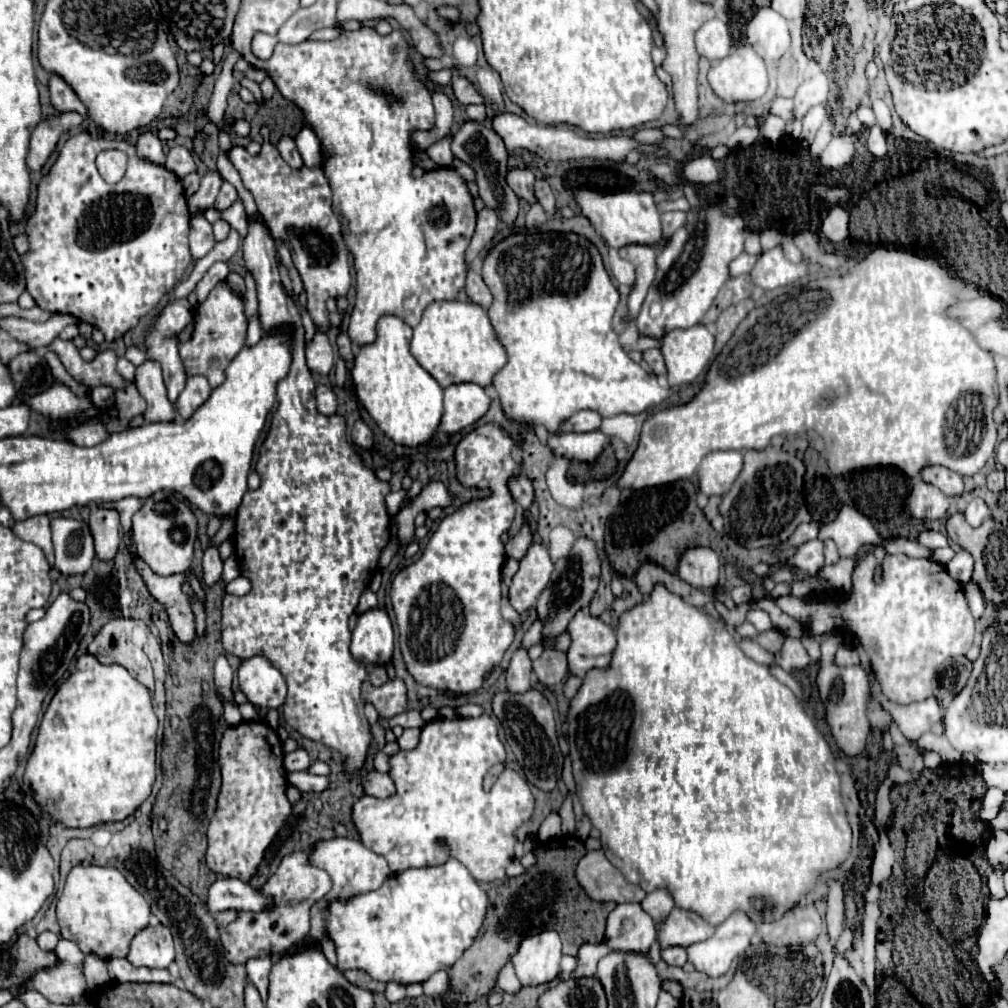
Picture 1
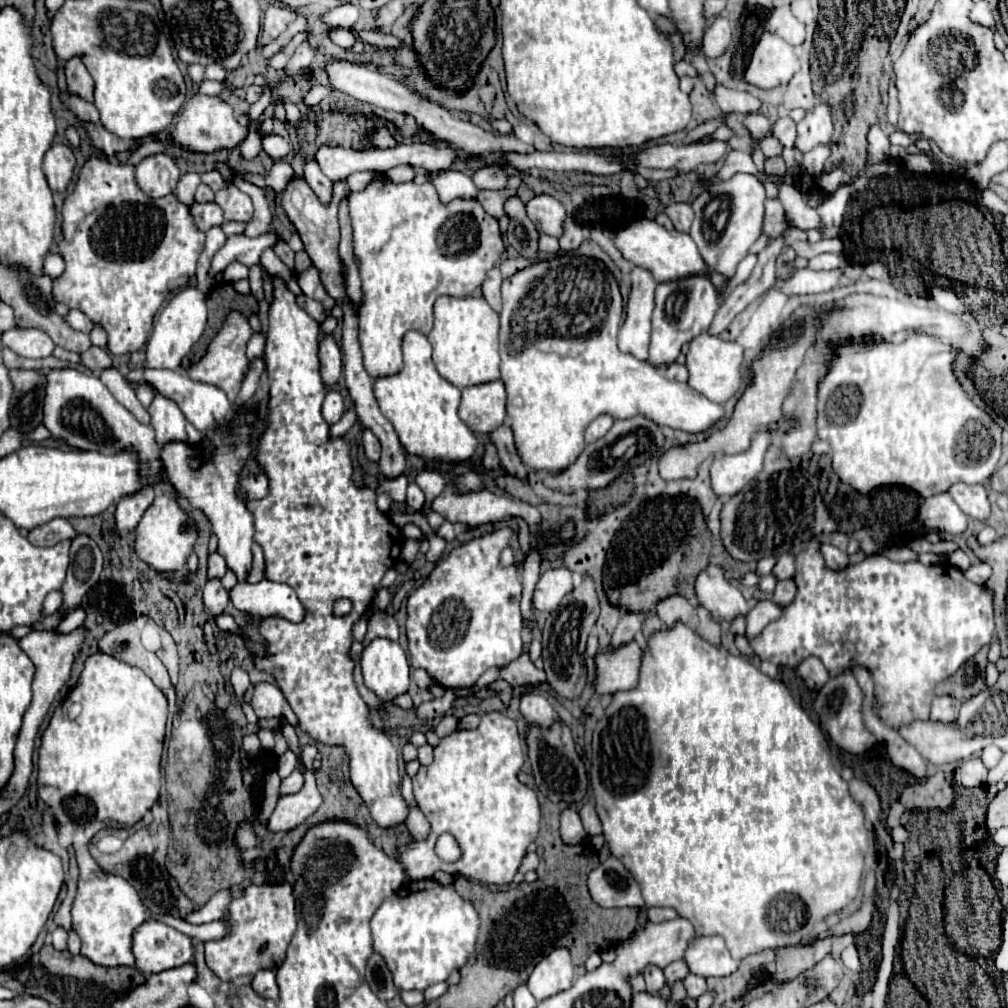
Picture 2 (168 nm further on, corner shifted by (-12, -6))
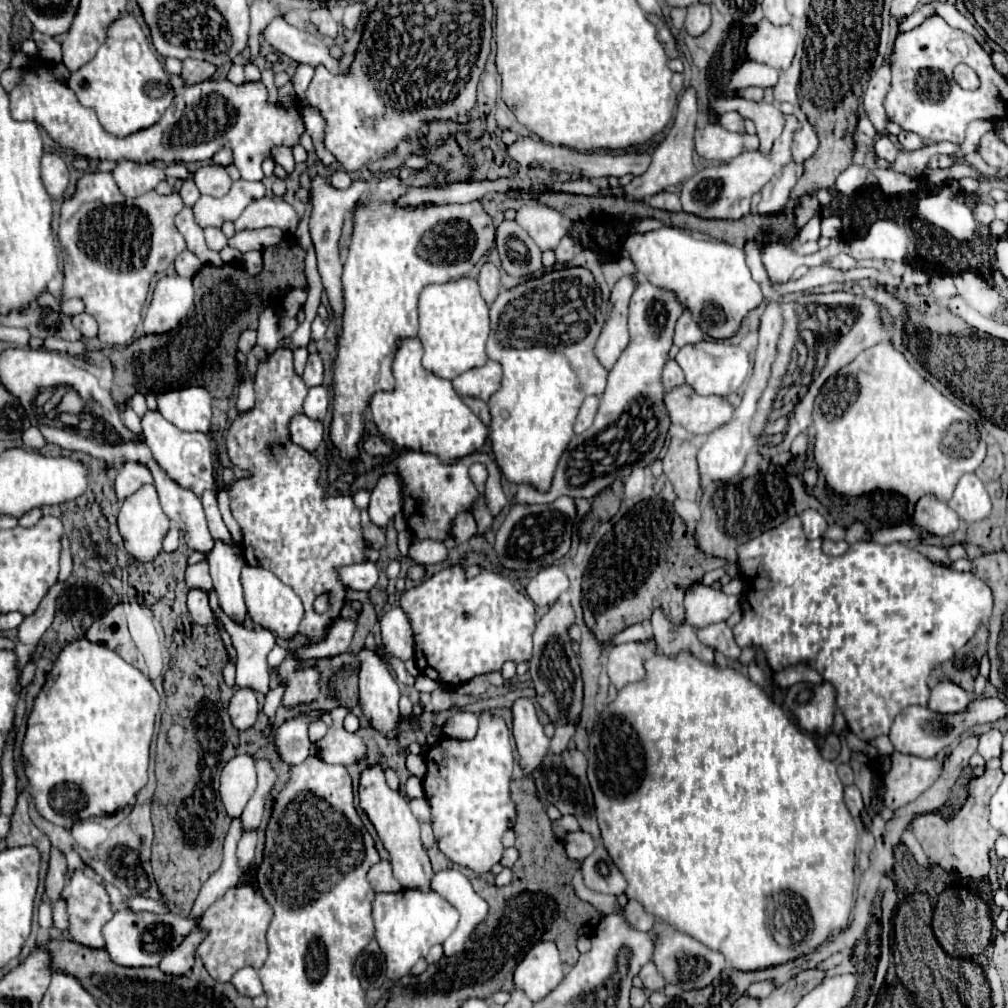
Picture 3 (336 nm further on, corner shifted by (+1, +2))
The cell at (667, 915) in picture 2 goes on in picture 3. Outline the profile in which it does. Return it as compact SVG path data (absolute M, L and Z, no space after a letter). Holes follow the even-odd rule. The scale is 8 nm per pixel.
M629 899L627 905L623 907L623 915L625 915L627 925L637 931L651 931L651 927L655 925L655 917L645 913L643 907L633 899Z

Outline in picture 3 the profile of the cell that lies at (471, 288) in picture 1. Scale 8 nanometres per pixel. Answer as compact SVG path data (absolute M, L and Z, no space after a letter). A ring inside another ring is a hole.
M485 263L479 273L479 287L483 299L491 305L501 291L501 271L493 263Z

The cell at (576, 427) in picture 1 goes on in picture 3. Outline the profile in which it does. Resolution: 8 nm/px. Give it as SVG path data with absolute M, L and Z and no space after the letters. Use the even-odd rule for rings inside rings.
M589 395L583 401L579 415L577 415L577 423L575 423L575 433L581 433L593 425L593 419L597 415L597 407L599 407L599 397L595 397L595 395Z

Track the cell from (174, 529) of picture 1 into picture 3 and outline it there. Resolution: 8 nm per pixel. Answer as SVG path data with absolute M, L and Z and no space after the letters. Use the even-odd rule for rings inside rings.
M145 485L139 487L133 495L125 497L121 501L121 509L119 509L119 517L117 517L117 525L119 525L119 533L125 541L125 549L139 561L151 561L159 555L161 551L161 541L165 537L165 533L169 531L169 517L163 513L161 505L159 505L159 497L157 497L157 489L155 485Z

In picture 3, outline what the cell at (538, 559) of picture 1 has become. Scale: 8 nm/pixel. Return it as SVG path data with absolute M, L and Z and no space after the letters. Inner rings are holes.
M557 565L541 569L527 585L527 595L535 601L539 607L551 607L557 597L569 589L569 579L565 571Z

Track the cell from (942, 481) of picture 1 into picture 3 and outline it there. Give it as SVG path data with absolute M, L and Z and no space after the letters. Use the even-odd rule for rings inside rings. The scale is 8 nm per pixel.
M975 473L963 475L955 487L949 507L953 507L967 523L987 519L991 515L991 497L985 489L985 483Z

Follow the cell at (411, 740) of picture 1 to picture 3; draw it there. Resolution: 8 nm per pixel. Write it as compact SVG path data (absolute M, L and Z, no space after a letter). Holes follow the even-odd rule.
M409 755L407 757L407 769L415 775L415 777L419 777L419 779L423 779L425 777L425 761L421 759L421 757L415 757L415 755Z

